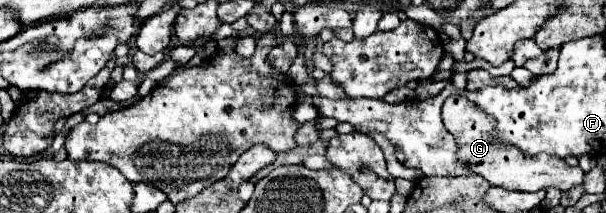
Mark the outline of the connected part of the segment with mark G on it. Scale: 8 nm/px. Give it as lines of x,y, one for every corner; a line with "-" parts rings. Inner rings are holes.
462,95
448,97
444,101
442,117
446,129
454,135
458,143
458,161
476,175
482,175
494,187
504,187
512,191
540,191
556,187
560,191
568,191
576,185
582,185
584,181
584,171
580,167
570,167
564,159
558,159
556,155
530,155
522,153
510,143
504,145
496,135
496,119

